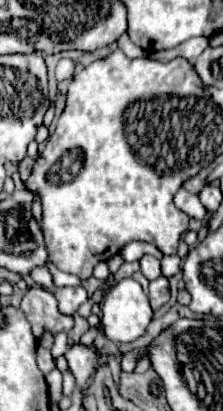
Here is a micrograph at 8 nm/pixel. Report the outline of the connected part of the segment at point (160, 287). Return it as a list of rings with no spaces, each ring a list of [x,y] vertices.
[[[164,276],[156,278],[150,282],[150,288],[148,288],[148,298],[150,298],[150,306],[154,310],[158,310],[160,306],[164,306],[170,298],[170,290],[168,290],[168,280]]]

